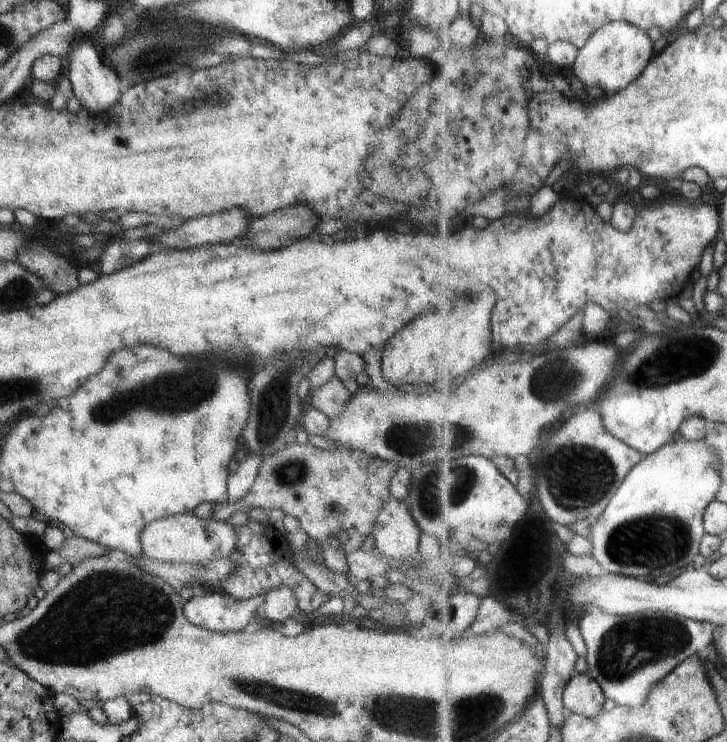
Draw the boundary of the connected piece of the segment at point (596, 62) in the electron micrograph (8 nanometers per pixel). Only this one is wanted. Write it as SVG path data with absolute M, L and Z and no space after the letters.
M608 22L602 30L597 30L594 36L590 38L588 45L580 49L580 56L574 66L576 76L580 76L588 86L604 88L604 90L626 90L628 84L632 82L649 68L650 62L656 56L654 50L654 40L650 38L650 34L634 24L626 24L626 22Z

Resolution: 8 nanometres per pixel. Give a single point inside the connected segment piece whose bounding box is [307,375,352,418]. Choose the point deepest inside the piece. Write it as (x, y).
(330, 399)

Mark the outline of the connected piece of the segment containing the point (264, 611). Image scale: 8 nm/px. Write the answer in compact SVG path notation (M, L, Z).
M287 586L267 590L264 593L264 600L266 602L263 604L260 613L268 618L270 622L284 622L290 616L293 617L300 611L296 594Z

